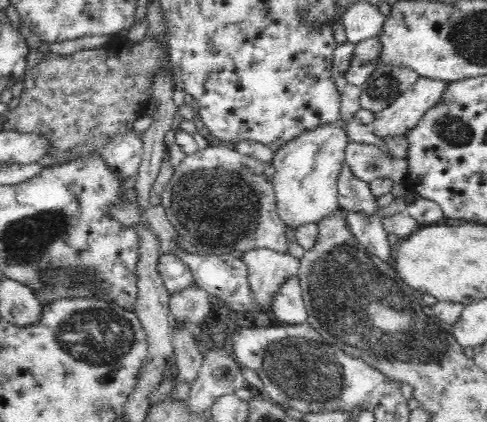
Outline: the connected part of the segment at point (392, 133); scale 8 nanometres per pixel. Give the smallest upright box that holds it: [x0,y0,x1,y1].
[367,77,447,141]

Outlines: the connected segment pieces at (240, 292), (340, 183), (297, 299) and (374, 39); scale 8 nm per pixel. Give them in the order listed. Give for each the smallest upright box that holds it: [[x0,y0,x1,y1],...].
[[166,247,252,314],[337,159,378,213],[272,277,307,325],[346,34,384,86]]

